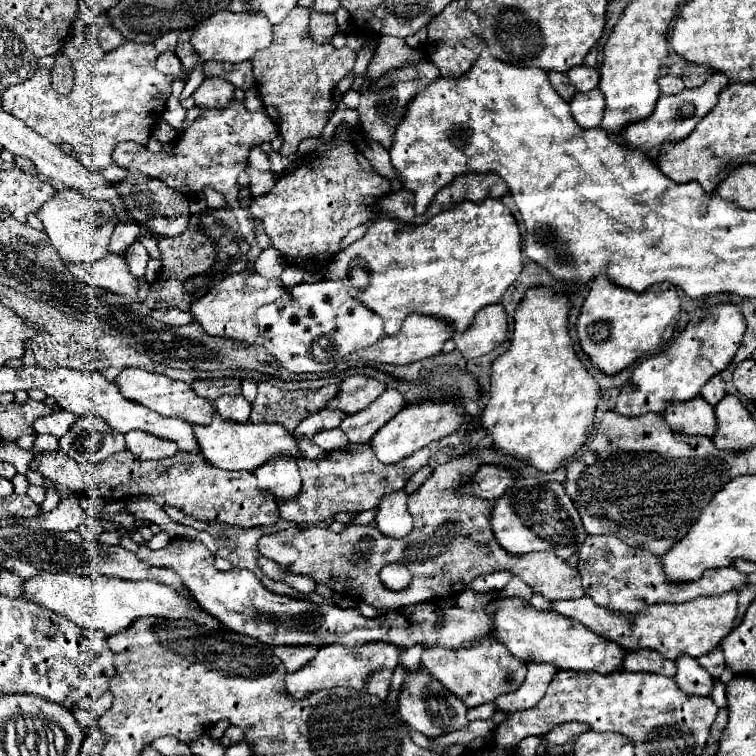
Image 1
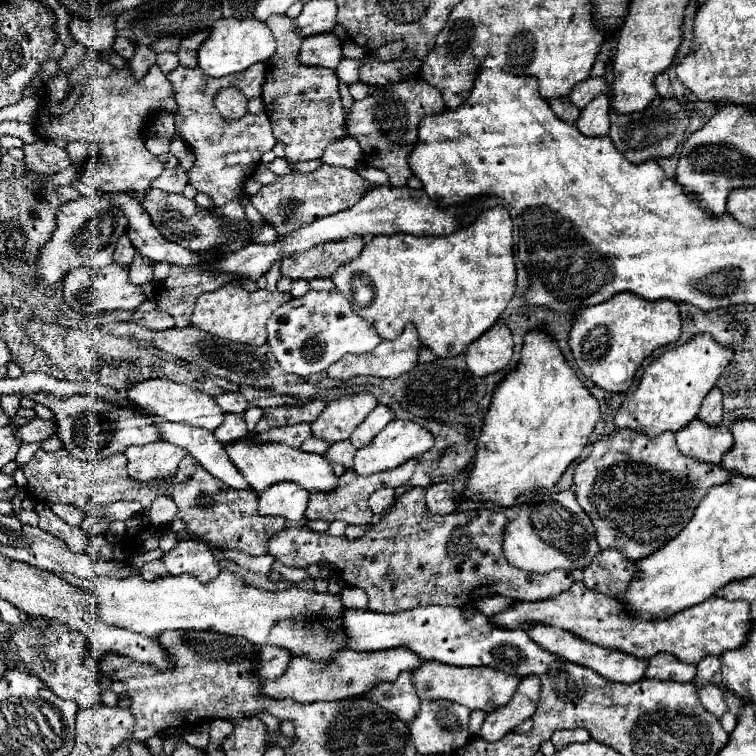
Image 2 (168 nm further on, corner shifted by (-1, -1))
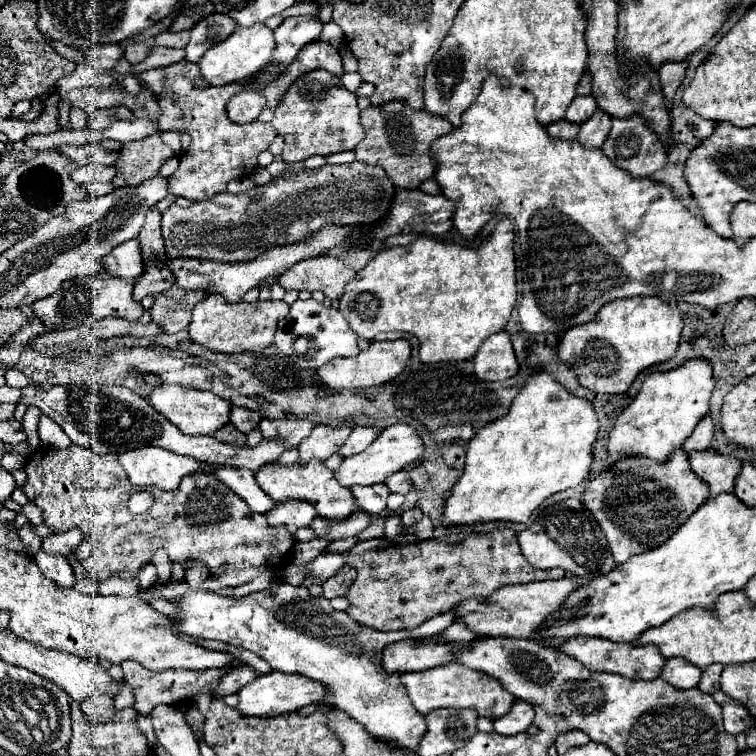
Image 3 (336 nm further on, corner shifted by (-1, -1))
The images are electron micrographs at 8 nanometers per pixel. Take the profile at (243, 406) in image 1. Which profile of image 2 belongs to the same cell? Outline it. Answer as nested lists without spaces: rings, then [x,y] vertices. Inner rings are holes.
[[[231,412],[225,414],[223,424],[213,432],[213,436],[219,442],[233,442],[233,440],[239,440],[239,438],[245,438],[247,434],[249,434],[249,430],[247,430],[243,416],[237,416],[237,414],[231,414]]]

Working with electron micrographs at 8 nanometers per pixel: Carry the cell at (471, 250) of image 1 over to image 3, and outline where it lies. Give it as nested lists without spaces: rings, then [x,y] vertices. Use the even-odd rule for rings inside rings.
[[[503,218],[479,248],[417,238],[409,246],[377,252],[347,284],[339,310],[359,338],[373,340],[379,332],[407,332],[419,342],[423,364],[471,360],[481,342],[501,332],[517,300],[513,224]]]

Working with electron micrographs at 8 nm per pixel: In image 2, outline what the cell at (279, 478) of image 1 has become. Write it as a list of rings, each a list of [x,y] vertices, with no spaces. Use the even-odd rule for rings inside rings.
[[[293,482],[273,484],[259,494],[259,514],[261,516],[283,516],[287,520],[301,520],[307,508],[309,492],[297,488]]]

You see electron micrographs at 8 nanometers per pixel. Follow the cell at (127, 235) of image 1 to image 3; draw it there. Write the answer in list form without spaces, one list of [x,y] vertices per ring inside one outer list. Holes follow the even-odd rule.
[[[129,240],[129,242],[119,244],[109,256],[105,256],[103,268],[105,272],[117,278],[125,278],[133,282],[139,280],[139,276],[145,272],[145,262],[141,256],[139,240]]]

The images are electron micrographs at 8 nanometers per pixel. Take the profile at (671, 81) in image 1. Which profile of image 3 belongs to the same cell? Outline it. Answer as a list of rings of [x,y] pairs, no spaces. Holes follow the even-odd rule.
[[[681,60],[681,62],[665,62],[659,68],[659,76],[661,76],[661,86],[663,86],[663,94],[667,100],[671,100],[677,92],[677,88],[681,86],[685,72],[687,72],[689,60]]]

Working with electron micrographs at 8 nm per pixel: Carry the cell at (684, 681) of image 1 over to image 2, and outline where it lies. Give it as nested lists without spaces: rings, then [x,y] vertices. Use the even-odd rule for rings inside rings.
[[[705,684],[701,688],[697,688],[697,696],[701,700],[701,704],[713,712],[715,716],[721,716],[727,710],[725,698],[723,698],[723,690],[717,684]]]

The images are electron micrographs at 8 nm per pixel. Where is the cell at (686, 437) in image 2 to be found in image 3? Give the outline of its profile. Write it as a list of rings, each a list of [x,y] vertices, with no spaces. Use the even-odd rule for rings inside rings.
[[[703,450],[689,456],[691,470],[709,486],[709,494],[719,496],[723,492],[733,494],[733,484],[741,472],[741,464],[735,458],[723,456],[715,450]]]

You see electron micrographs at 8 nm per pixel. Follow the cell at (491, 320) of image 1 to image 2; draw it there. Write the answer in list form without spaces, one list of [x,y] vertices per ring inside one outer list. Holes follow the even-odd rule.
[[[503,320],[493,324],[493,328],[489,328],[489,332],[481,336],[481,340],[475,340],[465,350],[465,360],[475,376],[487,376],[505,368],[511,356],[513,356],[513,340]]]

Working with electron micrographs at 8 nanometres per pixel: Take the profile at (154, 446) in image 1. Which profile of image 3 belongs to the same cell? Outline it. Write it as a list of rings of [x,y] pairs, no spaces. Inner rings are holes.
[[[145,446],[145,448],[137,448],[133,452],[125,452],[119,456],[119,462],[135,486],[157,486],[157,488],[167,490],[167,492],[177,490],[183,476],[201,470],[201,462],[193,460],[191,456],[179,456],[175,452],[169,452],[163,448],[153,448],[153,446]]]

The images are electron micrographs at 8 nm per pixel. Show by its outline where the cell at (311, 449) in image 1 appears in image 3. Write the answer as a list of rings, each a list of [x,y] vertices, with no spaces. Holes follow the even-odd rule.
[[[371,484],[371,486],[357,486],[351,488],[357,504],[367,514],[381,514],[387,508],[387,496],[391,494],[385,484]]]

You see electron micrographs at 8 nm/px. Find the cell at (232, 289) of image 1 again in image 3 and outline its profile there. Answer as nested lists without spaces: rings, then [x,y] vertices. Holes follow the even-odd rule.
[[[207,296],[193,308],[193,318],[189,324],[191,340],[203,344],[213,352],[237,354],[237,352],[259,352],[273,344],[273,334],[277,322],[289,314],[289,306],[283,300],[267,300],[267,302],[237,302],[225,304],[221,296]]]

